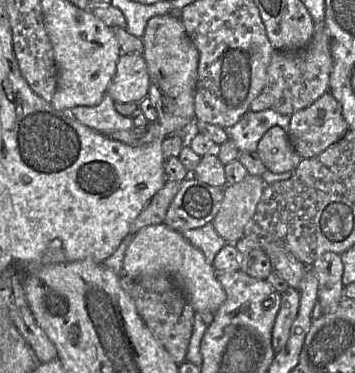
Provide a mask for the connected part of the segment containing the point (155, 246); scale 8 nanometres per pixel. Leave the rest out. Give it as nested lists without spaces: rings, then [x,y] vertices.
[[[164,224],[147,226],[135,236],[125,252],[123,274],[133,278],[170,275],[196,313],[210,312],[214,315],[226,300],[226,292],[217,279],[217,271],[206,262],[203,252],[180,232]]]

